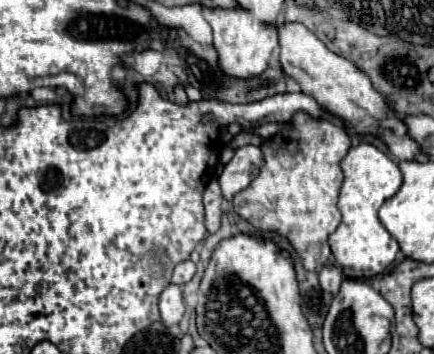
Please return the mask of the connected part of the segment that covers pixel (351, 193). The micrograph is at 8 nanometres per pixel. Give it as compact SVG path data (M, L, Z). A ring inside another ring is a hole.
M371 143L353 145L347 157L341 161L341 169L345 173L345 179L339 191L337 207L343 219L339 227L329 235L329 247L335 263L345 271L347 277L369 279L383 273L399 253L397 241L381 225L377 211L385 199L393 197L399 191L403 177L397 163Z

